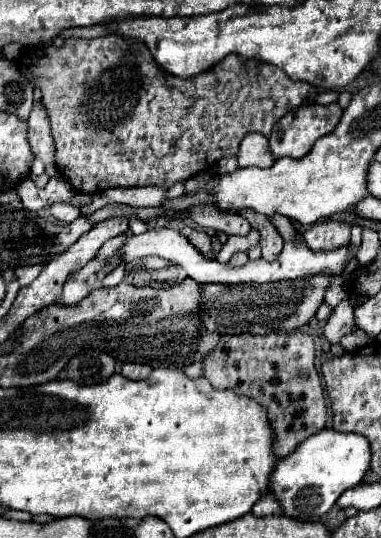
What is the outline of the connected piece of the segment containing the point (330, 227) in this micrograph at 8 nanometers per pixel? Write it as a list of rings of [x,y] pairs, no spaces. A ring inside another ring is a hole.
[[[326,221],[326,223],[314,223],[306,233],[304,239],[310,249],[314,251],[326,251],[342,247],[350,241],[350,225],[342,221]]]

